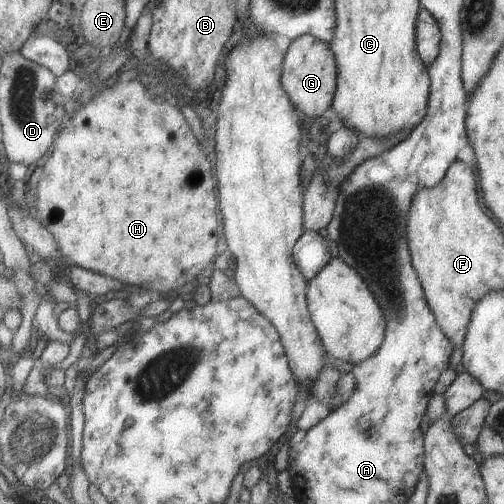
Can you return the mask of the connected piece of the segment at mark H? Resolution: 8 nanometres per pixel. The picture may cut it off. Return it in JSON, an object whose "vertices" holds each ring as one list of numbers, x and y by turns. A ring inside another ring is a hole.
{"vertices":[[133,79,128,82,117,81,109,88,95,91,91,100,80,103,77,113,71,119,66,120,66,126,58,134,38,182,35,214,47,231,55,236,61,248,61,254,68,258,71,264,112,278,122,285,137,286,152,293,159,291,163,296,167,296,168,293,173,294,179,286,197,278,197,275,207,266,212,266,216,258,217,240,219,240,217,196,213,192,215,183,211,175,211,166,203,153,203,146,195,139,191,128,181,114,175,105,167,103,159,95,154,95,149,87]]}

